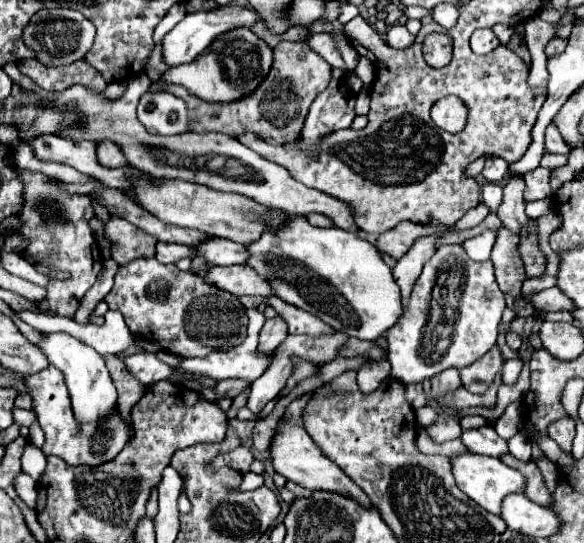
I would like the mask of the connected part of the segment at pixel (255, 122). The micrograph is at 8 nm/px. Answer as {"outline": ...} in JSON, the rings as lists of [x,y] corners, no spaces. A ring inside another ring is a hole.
{"outline":[[[281,41],[273,49],[273,65],[263,79],[263,83],[251,93],[241,99],[235,99],[231,103],[207,103],[199,99],[197,95],[191,95],[185,87],[181,85],[163,85],[159,81],[151,83],[151,91],[169,91],[173,95],[179,95],[187,101],[189,111],[191,111],[191,131],[195,133],[207,133],[207,131],[217,131],[217,133],[229,133],[233,137],[253,131],[257,135],[263,135],[269,143],[283,145],[295,139],[301,139],[303,123],[307,117],[307,111],[315,97],[327,87],[331,81],[331,65],[321,59],[317,53],[313,53],[307,45],[303,43],[293,43],[293,41]]]}

